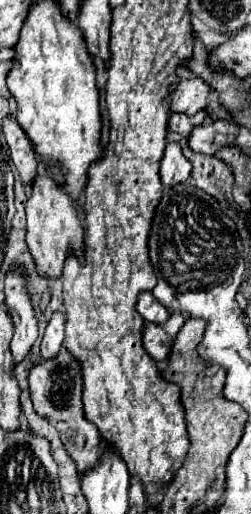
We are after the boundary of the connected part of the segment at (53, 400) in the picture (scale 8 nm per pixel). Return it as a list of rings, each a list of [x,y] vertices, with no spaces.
[[[63,348],[57,356],[53,356],[49,360],[41,360],[39,364],[35,364],[31,368],[29,390],[31,390],[33,408],[39,412],[41,418],[49,420],[49,424],[53,424],[57,428],[65,450],[73,456],[73,460],[77,460],[77,470],[85,472],[85,468],[89,468],[89,464],[97,462],[99,448],[101,448],[101,434],[97,428],[93,428],[93,422],[89,422],[83,412],[81,362]]]

